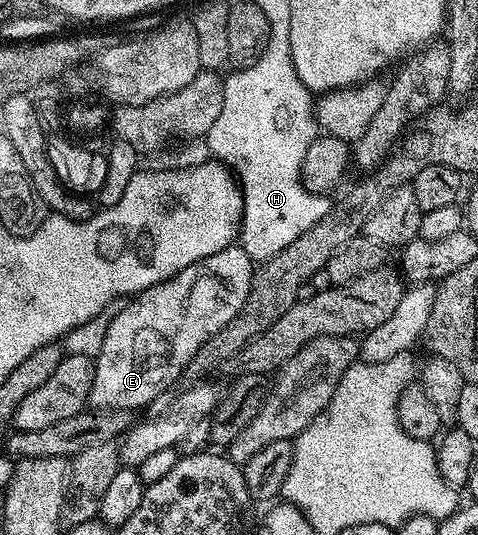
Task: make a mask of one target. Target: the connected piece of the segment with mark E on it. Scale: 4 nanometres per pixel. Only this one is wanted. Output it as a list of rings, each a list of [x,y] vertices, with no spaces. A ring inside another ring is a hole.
[[[233,246],[131,297],[118,318],[110,322],[102,350],[94,358],[94,378],[88,395],[91,407],[147,409],[158,394],[169,391],[171,384],[184,376],[184,368],[201,346],[242,310],[242,302],[250,294],[253,271],[251,258],[243,248]]]

